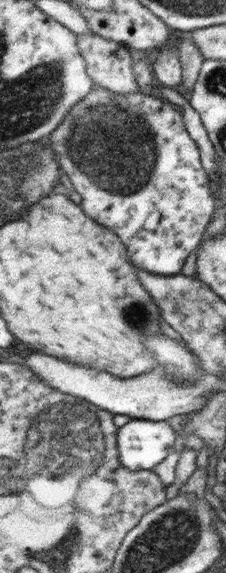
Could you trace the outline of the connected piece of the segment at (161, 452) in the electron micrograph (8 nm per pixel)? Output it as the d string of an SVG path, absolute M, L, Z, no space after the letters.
M132 419L118 429L118 456L131 471L153 470L173 453L176 433L170 422Z

